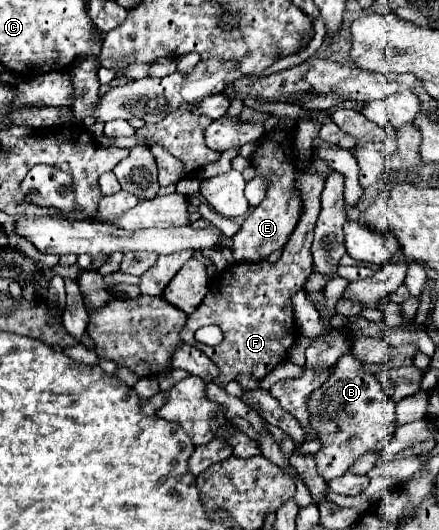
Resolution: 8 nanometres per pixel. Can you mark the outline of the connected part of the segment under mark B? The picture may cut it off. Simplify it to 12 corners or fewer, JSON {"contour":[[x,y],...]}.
{"contour":[[353,353],[311,395],[327,481],[385,449],[395,403]]}

